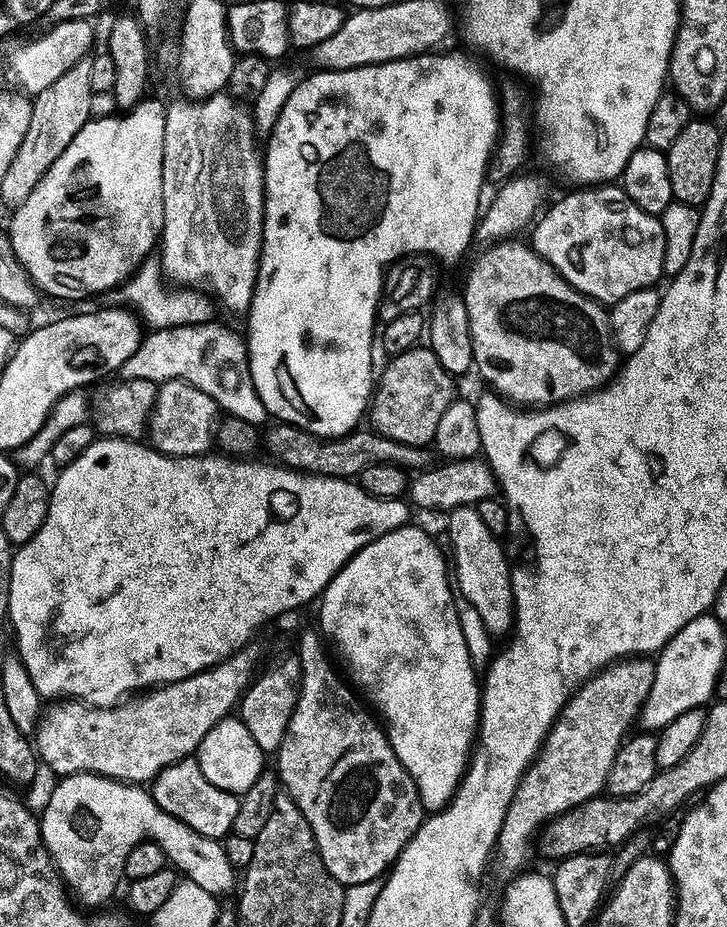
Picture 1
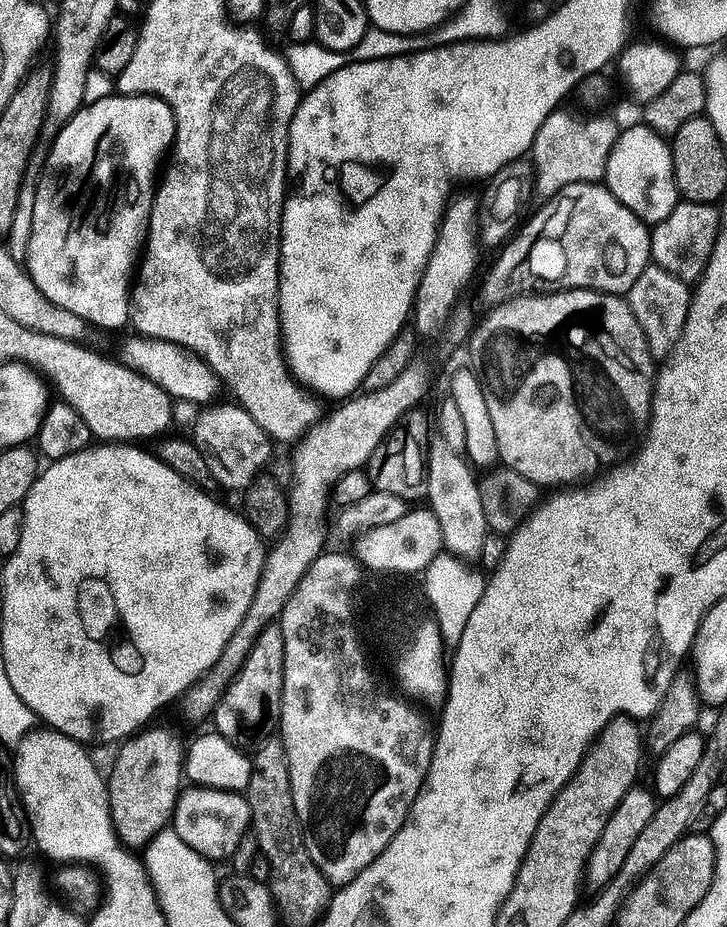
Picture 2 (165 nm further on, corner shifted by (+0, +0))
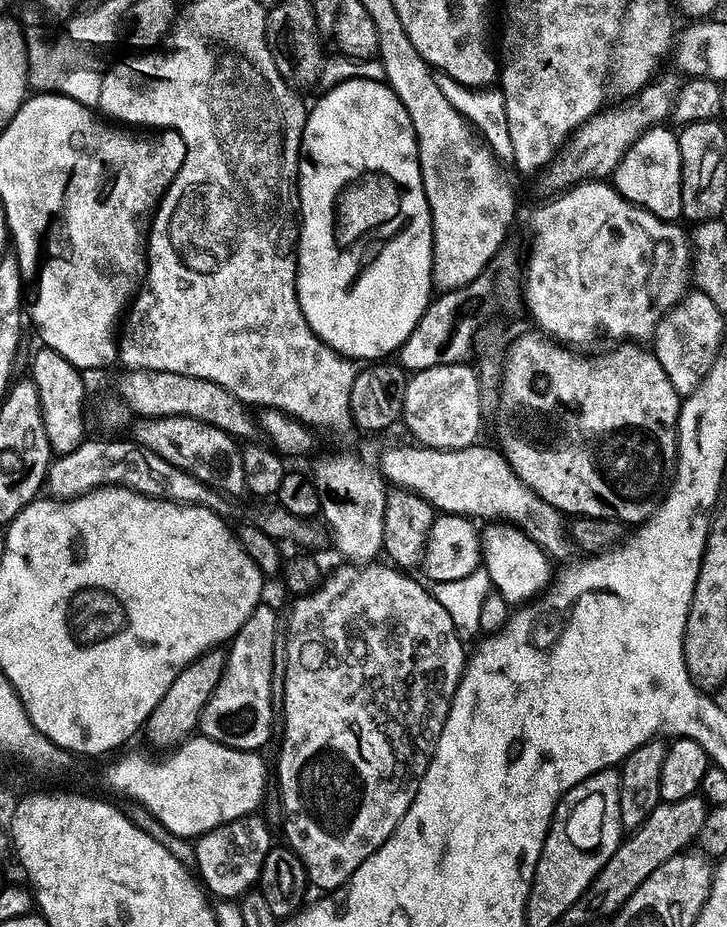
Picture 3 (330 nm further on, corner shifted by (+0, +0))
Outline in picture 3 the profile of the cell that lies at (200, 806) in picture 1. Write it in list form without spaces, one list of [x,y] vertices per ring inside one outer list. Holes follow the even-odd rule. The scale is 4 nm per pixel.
[[[263,815],[243,816],[234,822],[226,822],[210,830],[195,841],[195,871],[205,889],[217,901],[239,901],[259,885],[262,866],[274,847],[272,832],[268,829],[268,825],[269,821]]]

